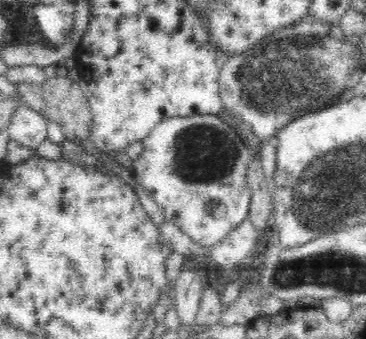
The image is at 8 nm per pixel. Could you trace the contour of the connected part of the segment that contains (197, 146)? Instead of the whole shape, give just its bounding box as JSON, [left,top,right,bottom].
[132,115,254,248]

